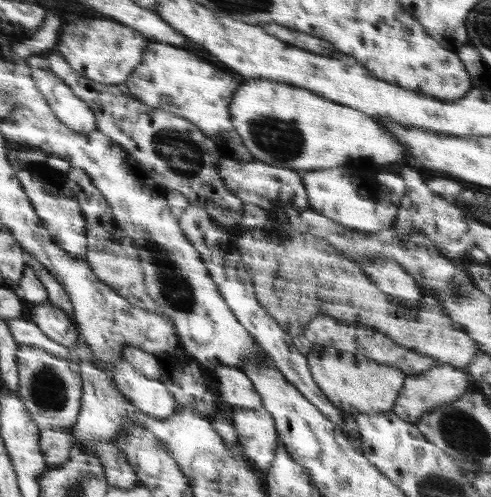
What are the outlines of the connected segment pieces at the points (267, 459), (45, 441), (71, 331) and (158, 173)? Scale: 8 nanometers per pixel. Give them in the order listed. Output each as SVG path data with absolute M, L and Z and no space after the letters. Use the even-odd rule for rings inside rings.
M230 409L238 434L239 447L251 458L252 466L264 471L275 460L279 446L278 428L269 411L260 409Z
M46 429L41 433L39 446L46 456L48 468L54 469L66 464L70 456L76 452L72 435L61 429Z
M50 300L36 304L32 308L31 318L48 338L63 343L63 346L72 348L80 338L78 327L72 318L56 305L52 305Z
M58 52L48 54L50 56L46 58L50 68L95 113L98 130L125 147L152 180L156 180L164 188L172 188L184 194L190 204L206 208L208 214L212 214L224 228L232 228L240 222L242 200L232 194L234 191L228 192L226 179L219 170L219 162L230 156L228 150L224 150L224 142L220 138L204 134L199 126L183 115L148 106L124 87L96 82L79 71L72 70L67 59Z

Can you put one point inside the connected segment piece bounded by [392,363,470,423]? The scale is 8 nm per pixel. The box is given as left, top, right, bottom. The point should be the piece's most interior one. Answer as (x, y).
(421, 393)

